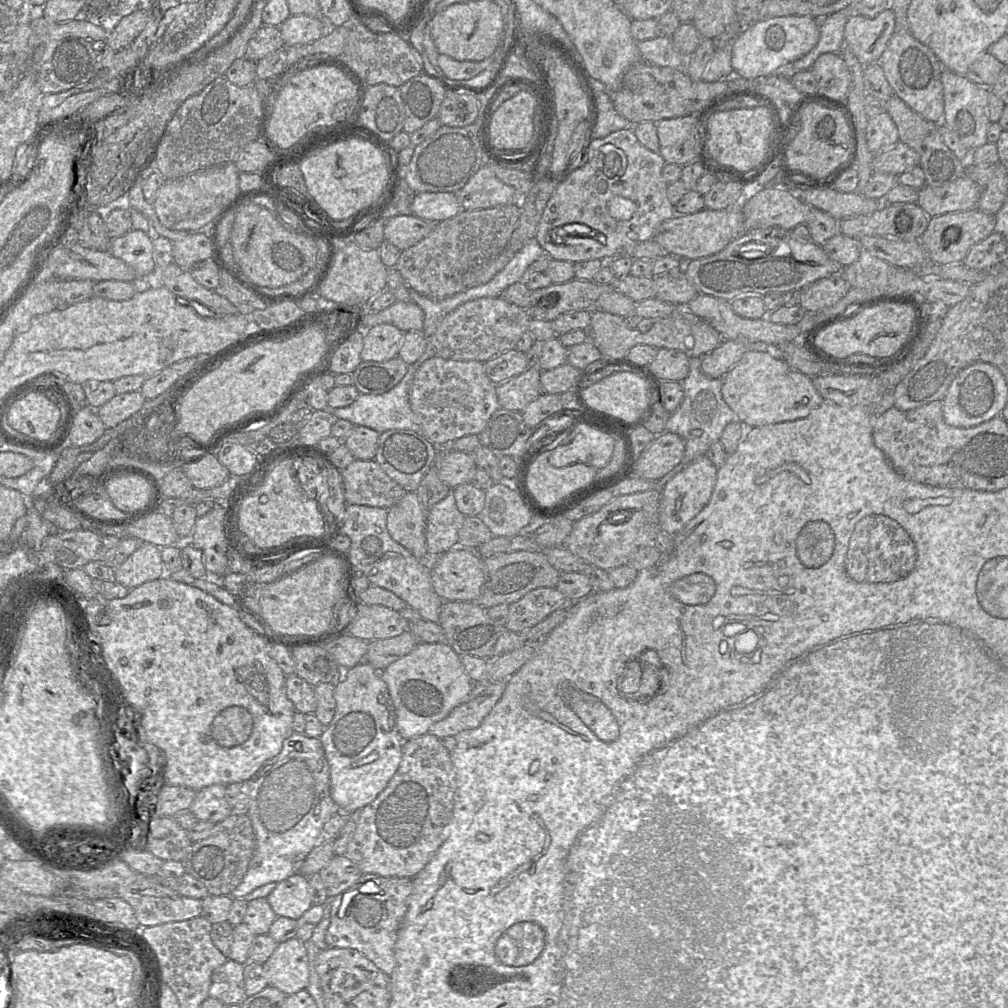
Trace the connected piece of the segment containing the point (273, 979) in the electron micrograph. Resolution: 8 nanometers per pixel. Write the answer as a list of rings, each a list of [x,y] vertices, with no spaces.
[[[292,938],[280,943],[271,956],[262,964],[269,985],[286,995],[306,989],[310,971],[305,943]]]

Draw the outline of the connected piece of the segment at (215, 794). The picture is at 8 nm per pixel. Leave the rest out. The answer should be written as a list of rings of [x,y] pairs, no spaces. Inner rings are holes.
[[[213,784],[197,791],[190,810],[200,821],[218,823],[229,817],[230,806],[226,801],[226,788],[224,784]]]

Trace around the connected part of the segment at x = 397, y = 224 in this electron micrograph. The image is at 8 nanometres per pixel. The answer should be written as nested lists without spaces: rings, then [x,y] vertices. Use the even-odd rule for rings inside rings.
[[[414,215],[395,216],[386,220],[384,240],[404,251],[425,238],[437,223]]]

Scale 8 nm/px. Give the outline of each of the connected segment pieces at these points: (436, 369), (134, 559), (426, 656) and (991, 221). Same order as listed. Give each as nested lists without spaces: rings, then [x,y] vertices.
[[[439,356],[427,359],[417,370],[409,390],[409,402],[412,411],[423,427],[423,436],[439,447],[439,450],[456,439],[469,435],[479,435],[492,415],[500,409],[496,385],[487,377],[484,363],[447,360]]]
[[[142,542],[137,550],[113,570],[113,578],[128,589],[165,574],[161,548],[150,542]]]
[[[419,643],[407,655],[377,671],[388,687],[403,741],[428,734],[434,723],[468,699],[473,686],[460,655],[448,643]]]
[[[979,209],[950,212],[930,217],[920,242],[929,259],[934,263],[963,263],[970,248],[994,232],[996,221],[996,214],[983,212]]]

